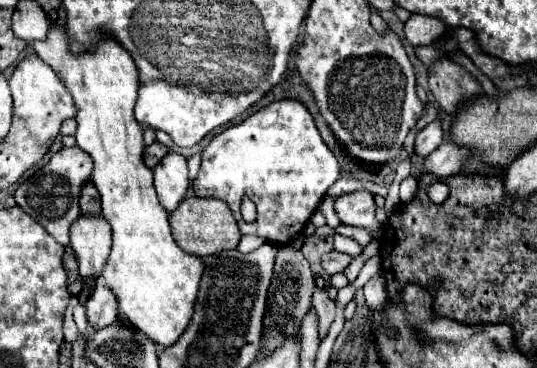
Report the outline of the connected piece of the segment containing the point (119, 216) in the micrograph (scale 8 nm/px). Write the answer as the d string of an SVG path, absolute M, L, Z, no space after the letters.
M60 21L50 25L46 41L34 41L32 47L36 55L56 71L56 75L64 81L66 89L72 93L78 109L76 141L78 147L94 159L92 181L102 197L102 215L112 225L112 251L104 265L102 279L106 287L110 287L110 291L116 295L120 311L130 319L130 323L136 325L142 333L146 333L148 339L152 339L156 345L170 347L178 341L178 337L184 333L186 325L194 315L194 303L198 297L198 287L205 264L200 257L184 253L172 239L168 213L160 205L152 185L152 169L148 169L142 161L142 127L134 119L134 103L138 97L136 65L128 51L124 51L122 45L118 45L110 37L102 37L96 49L90 53L72 55L68 51L66 27Z

